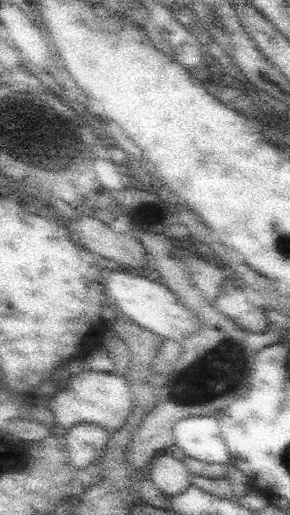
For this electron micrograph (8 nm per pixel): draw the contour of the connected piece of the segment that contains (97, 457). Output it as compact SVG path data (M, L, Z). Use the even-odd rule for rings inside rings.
M80 423L64 433L66 437L66 449L70 463L76 469L86 469L90 463L98 463L106 455L108 439L112 437L110 431L106 431L102 425L94 423Z

